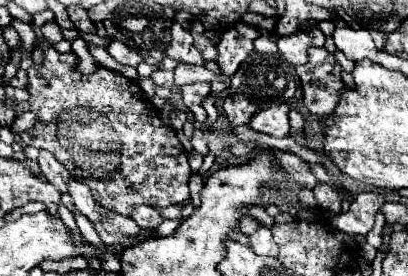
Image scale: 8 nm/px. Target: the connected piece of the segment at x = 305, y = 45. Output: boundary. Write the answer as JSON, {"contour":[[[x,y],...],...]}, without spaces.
{"contour":[[[309,28],[309,30],[299,30],[295,34],[289,36],[281,36],[277,40],[277,48],[283,54],[283,58],[297,66],[297,64],[305,64],[307,62],[307,50],[311,46],[323,46],[325,44],[325,36],[319,28]]]}

